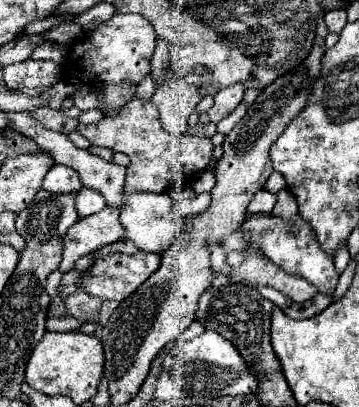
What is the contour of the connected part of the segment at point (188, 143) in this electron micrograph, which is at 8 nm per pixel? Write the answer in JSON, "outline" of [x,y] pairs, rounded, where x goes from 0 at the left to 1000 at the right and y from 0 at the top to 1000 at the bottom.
{"outline":[[[373,241],[362,246],[329,285],[290,290],[273,305],[223,305],[217,324],[251,344],[253,356],[323,373],[345,373],[362,388],[357,428],[351,428],[345,469],[362,474],[396,472],[462,472],[479,442],[496,442],[507,432],[535,432],[557,418],[568,418],[591,383],[591,344],[574,334],[479,334],[451,319],[440,265],[429,256]]]}

